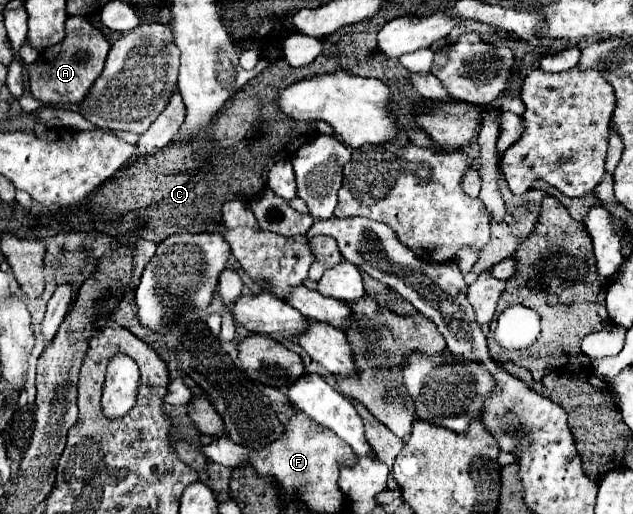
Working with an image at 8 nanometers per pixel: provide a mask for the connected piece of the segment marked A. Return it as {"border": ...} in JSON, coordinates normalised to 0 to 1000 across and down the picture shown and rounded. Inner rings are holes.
{"border":[[[109,33],[103,49],[106,49],[103,76],[65,99],[55,123],[39,126],[49,181],[68,200],[118,204],[131,185],[137,185],[156,138],[163,138],[163,123],[175,95],[175,84],[169,80],[169,72],[153,53],[147,53],[134,33]]]}

